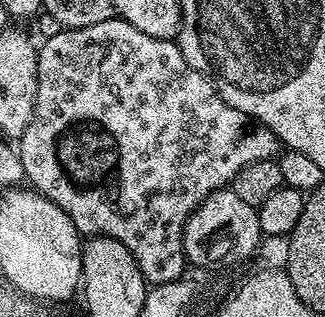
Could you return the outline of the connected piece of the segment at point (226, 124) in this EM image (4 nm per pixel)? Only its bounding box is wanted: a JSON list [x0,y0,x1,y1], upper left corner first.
[17,18,281,286]

